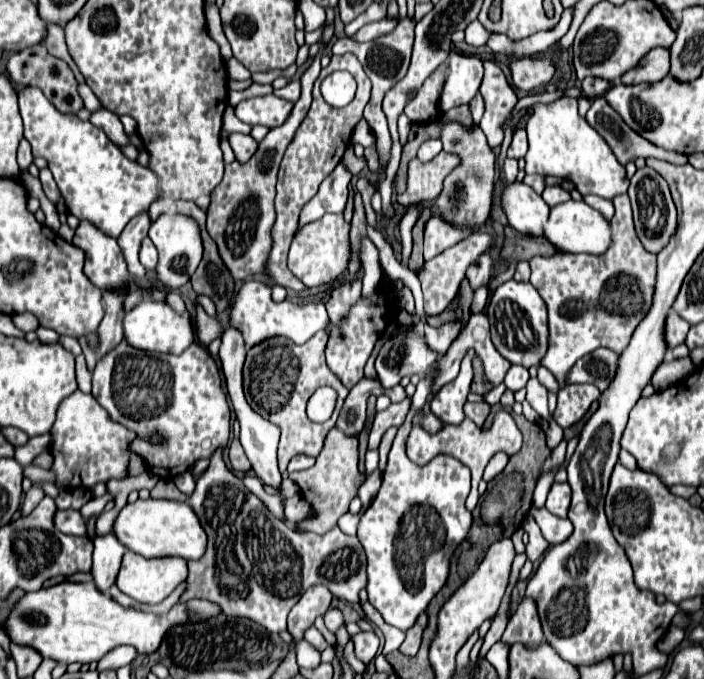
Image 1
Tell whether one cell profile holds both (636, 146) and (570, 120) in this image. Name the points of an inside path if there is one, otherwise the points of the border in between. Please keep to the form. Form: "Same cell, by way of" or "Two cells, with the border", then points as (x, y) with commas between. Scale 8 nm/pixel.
Two cells, with the border (585, 117), (586, 121), (606, 140), (616, 159), (618, 159), (619, 164), (624, 166)

